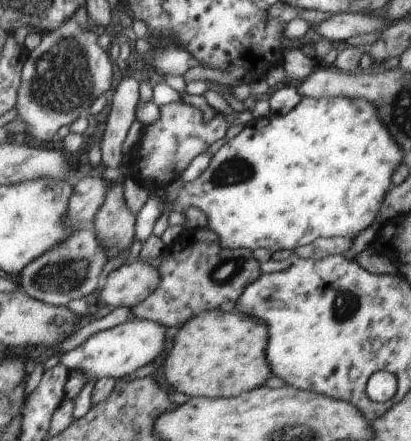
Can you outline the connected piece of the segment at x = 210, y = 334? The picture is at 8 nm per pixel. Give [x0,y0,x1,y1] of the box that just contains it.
[166,310,273,396]

